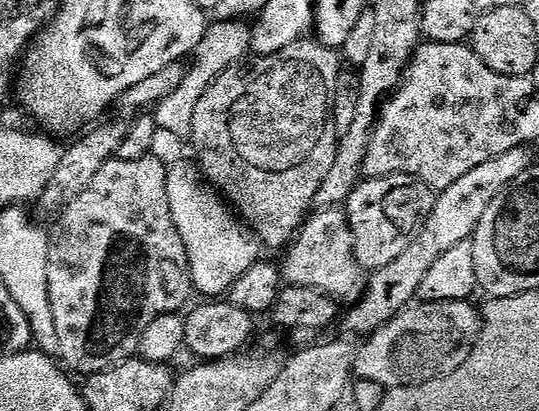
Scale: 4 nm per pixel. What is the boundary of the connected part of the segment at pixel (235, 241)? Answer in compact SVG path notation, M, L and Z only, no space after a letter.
M180 160L169 167L166 194L174 214L174 226L178 226L178 234L186 246L195 291L199 295L201 292L204 298L220 298L235 280L257 263L259 256L256 255L262 251L262 245L255 232L237 219L221 193L204 179L199 167L188 160Z

